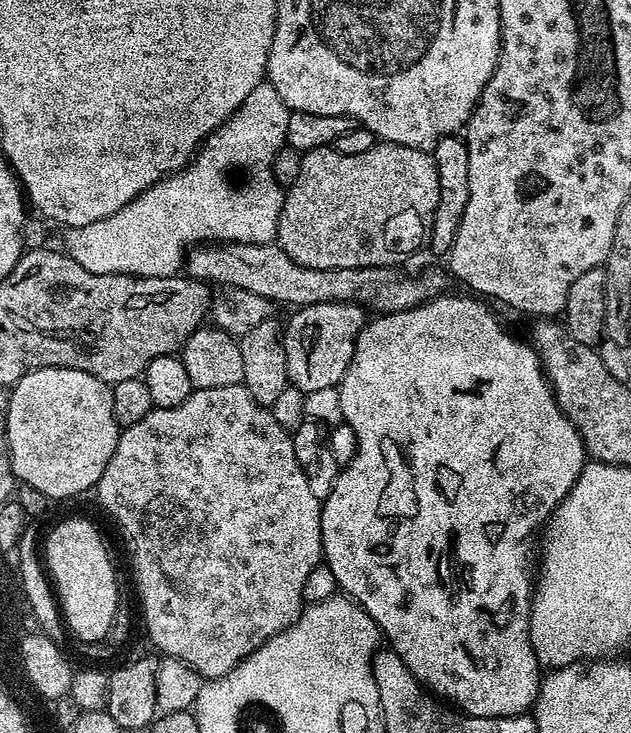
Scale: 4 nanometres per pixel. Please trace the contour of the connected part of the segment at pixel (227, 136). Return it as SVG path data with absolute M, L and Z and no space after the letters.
M262 82L258 86L254 86L254 90L250 90L250 94L246 94L246 102L242 102L234 110L231 118L220 125L216 131L211 132L204 139L200 146L200 151L192 157L192 161L188 163L184 169L173 172L159 180L154 186L150 186L142 194L138 194L138 198L134 198L126 206L122 206L122 210L118 210L118 214L110 214L110 218L102 218L98 222L90 222L90 226L82 226L81 228L69 228L63 234L64 244L63 251L68 253L70 258L74 258L74 262L78 262L78 266L82 266L86 270L90 270L90 274L118 274L119 276L174 276L177 275L185 267L186 253L193 246L207 244L209 242L231 242L233 244L271 244L276 239L276 227L278 226L278 218L282 210L282 202L284 201L285 189L276 185L276 176L272 173L272 155L286 144L286 122L288 121L289 108L286 102L282 102L282 98L278 98L278 90L274 90L274 86L267 82Z

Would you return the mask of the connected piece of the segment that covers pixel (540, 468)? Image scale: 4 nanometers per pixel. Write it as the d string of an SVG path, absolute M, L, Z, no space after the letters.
M448 295L435 296L424 304L401 312L377 315L377 320L369 319L358 334L354 358L338 385L340 416L356 435L356 453L352 461L337 474L328 497L325 495L322 500L322 560L326 568L328 564L332 571L340 587L337 589L359 608L366 610L370 618L374 618L387 647L396 652L398 658L402 658L410 674L414 674L414 678L427 691L470 716L523 716L535 705L542 679L540 657L532 648L530 635L534 591L532 535L536 531L537 535L547 525L556 506L570 494L574 482L578 482L586 467L586 453L578 430L558 406L552 386L531 343L527 339L519 340L514 333L508 332L507 326L487 308L489 305L479 295Z

